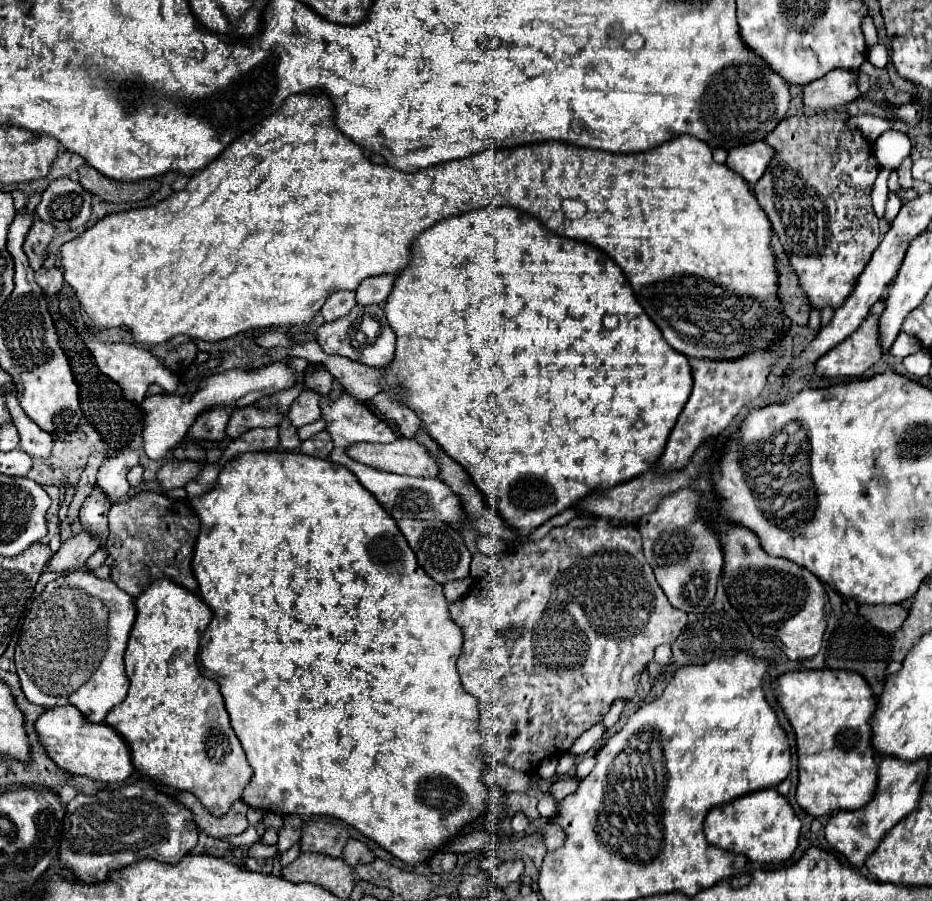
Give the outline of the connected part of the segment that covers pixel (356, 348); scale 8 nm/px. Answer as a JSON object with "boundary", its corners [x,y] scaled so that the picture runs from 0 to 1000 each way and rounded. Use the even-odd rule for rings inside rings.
{"boundary":[[[382,337],[373,351],[365,353],[365,355],[356,355],[356,357],[348,357],[345,362],[341,362],[339,366],[339,380],[343,382],[343,386],[350,391],[350,393],[363,393],[363,395],[371,395],[380,402],[388,402],[393,406],[414,406],[421,395],[423,395],[423,380],[425,380],[425,373],[423,368],[418,366],[416,362],[416,355],[412,351],[412,344],[406,340],[406,337],[399,337],[399,340],[386,340]],[[393,353],[401,353],[406,357],[406,368],[401,373],[393,373],[388,368],[388,357]]]}

